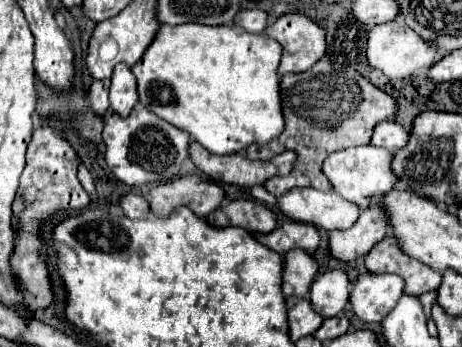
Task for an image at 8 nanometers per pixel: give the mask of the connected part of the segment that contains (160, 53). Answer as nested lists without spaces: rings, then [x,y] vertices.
[[[199,23],[185,25],[161,25],[157,37],[147,47],[143,57],[131,67],[137,79],[139,101],[163,121],[187,131],[191,139],[199,141],[205,149],[217,155],[239,153],[251,143],[267,143],[283,131],[281,99],[279,99],[279,75],[277,65],[281,59],[281,45],[265,35],[253,35],[245,29],[209,27]]]

